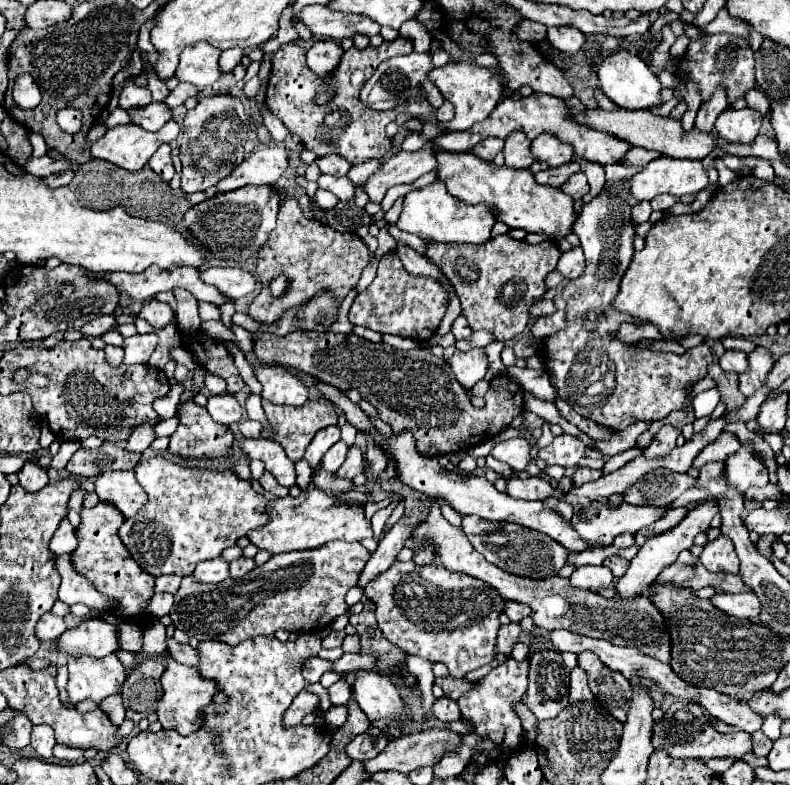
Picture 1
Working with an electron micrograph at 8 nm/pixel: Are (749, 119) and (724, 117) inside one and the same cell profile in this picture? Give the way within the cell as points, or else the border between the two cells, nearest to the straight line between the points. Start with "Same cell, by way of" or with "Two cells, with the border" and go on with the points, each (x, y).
Same cell, by way of (737, 115)

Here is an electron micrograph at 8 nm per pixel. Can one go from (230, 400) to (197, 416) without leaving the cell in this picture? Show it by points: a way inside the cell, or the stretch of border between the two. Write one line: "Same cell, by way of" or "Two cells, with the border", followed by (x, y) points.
Two cells, with the border (206, 406), (209, 416), (212, 416), (212, 419), (216, 421), (216, 423), (221, 423), (222, 425), (228, 426)

